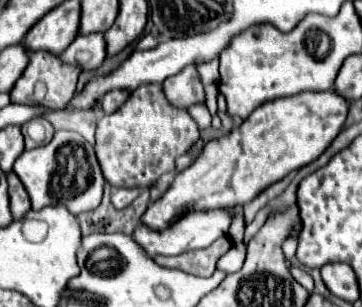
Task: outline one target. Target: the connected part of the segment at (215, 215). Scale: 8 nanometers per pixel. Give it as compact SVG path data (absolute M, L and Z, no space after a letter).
M199 211L199 213L189 213L183 219L179 219L173 227L165 229L165 231L151 231L145 225L139 225L135 231L135 241L145 247L145 251L149 253L149 257L155 255L179 255L183 251L189 249L199 249L199 247L209 247L215 239L219 239L221 235L229 233L229 227L233 223L233 213L231 211Z

